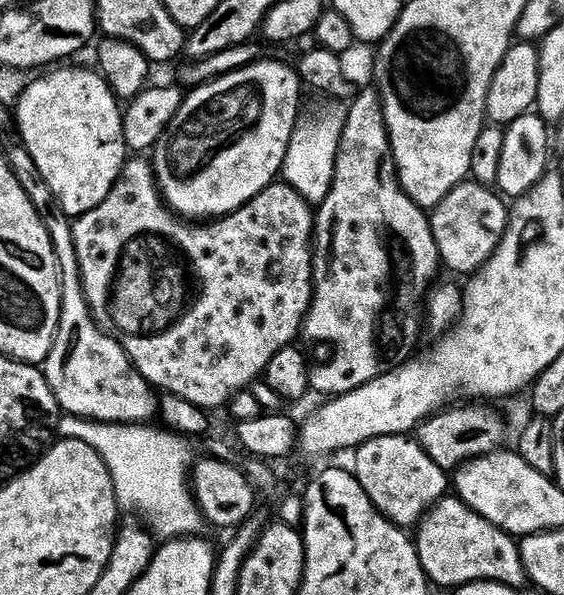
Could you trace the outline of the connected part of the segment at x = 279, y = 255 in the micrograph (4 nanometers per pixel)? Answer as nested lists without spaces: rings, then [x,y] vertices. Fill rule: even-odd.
[[[136,156],[125,161],[124,173],[106,200],[75,219],[76,251],[84,290],[88,293],[88,305],[93,311],[106,311],[107,321],[112,323],[116,310],[107,310],[110,290],[122,278],[128,248],[132,244],[144,244],[148,258],[154,258],[150,252],[152,238],[172,226],[172,322],[166,328],[151,330],[151,336],[122,336],[122,345],[132,365],[149,386],[181,397],[205,412],[213,412],[219,406],[227,407],[237,394],[247,391],[251,387],[248,385],[263,375],[266,364],[270,364],[278,352],[293,345],[296,337],[301,337],[304,319],[312,308],[314,297],[312,242],[316,214],[295,188],[277,180],[241,210],[235,210],[211,224],[197,225],[200,227],[195,230],[192,227],[195,225],[185,224],[166,205],[156,181],[153,163],[144,158],[147,157]]]

